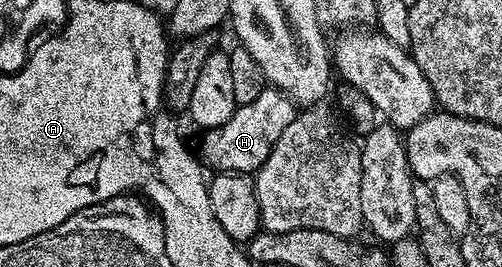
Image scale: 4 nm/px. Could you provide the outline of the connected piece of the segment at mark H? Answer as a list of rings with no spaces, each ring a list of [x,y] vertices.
[[[266,88],[259,92],[251,104],[238,106],[236,112],[223,124],[214,130],[204,131],[200,136],[201,150],[199,158],[210,171],[223,174],[248,174],[256,172],[279,140],[283,130],[291,124],[298,113],[298,107],[288,94],[276,88]]]

